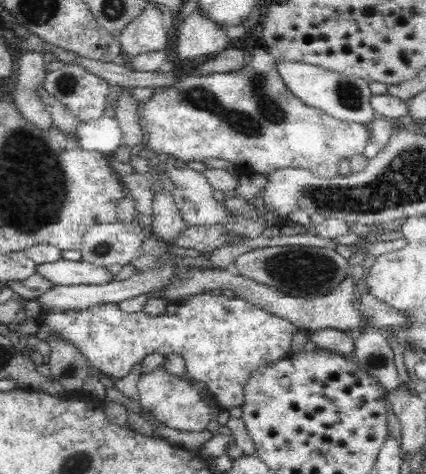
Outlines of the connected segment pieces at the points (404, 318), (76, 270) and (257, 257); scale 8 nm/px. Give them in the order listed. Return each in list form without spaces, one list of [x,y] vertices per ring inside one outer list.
[[[362,293],[360,298],[359,312],[364,314],[368,320],[372,320],[373,326],[385,328],[387,326],[398,326],[406,329],[410,326],[410,318],[401,310],[395,310],[393,306],[386,305],[370,293]]]
[[[62,259],[54,263],[35,265],[34,273],[48,280],[52,287],[106,284],[113,276],[106,267]]]
[[[272,246],[262,250],[252,250],[241,254],[233,265],[236,272],[266,285],[278,289],[289,297],[313,299],[326,296],[348,275],[348,262],[334,249],[310,246]]]

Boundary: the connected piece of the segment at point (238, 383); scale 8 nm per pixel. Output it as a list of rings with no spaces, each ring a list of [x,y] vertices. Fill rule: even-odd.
[[[200,293],[182,299],[173,315],[167,315],[166,312],[147,315],[142,311],[124,313],[114,303],[98,303],[82,311],[56,311],[42,318],[35,336],[46,341],[50,332],[57,332],[59,336],[74,344],[89,360],[91,366],[114,378],[128,376],[134,366],[140,364],[148,354],[156,352],[161,354],[164,360],[172,354],[177,354],[184,359],[186,376],[205,384],[204,389],[210,392],[218,408],[228,411],[230,408],[242,406],[244,399],[241,393],[244,382],[258,366],[277,362],[278,358],[286,357],[286,354],[291,352],[290,340],[297,329],[290,321],[270,314],[240,297],[229,298],[224,294]]]

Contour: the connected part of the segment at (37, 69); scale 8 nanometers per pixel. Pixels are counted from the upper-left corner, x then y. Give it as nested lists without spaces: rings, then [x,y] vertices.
[[[27,51],[18,60],[15,90],[12,92],[15,105],[27,122],[46,130],[53,126],[50,112],[39,97],[39,88],[48,73],[42,53]]]

